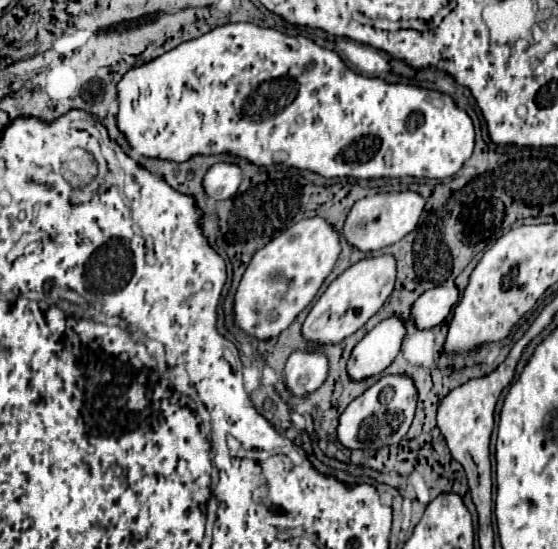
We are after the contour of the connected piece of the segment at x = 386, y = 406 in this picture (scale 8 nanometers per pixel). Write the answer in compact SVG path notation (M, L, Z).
M383 376L377 384L355 398L339 416L337 440L347 450L379 450L401 442L407 434L417 406L417 390L407 376Z

